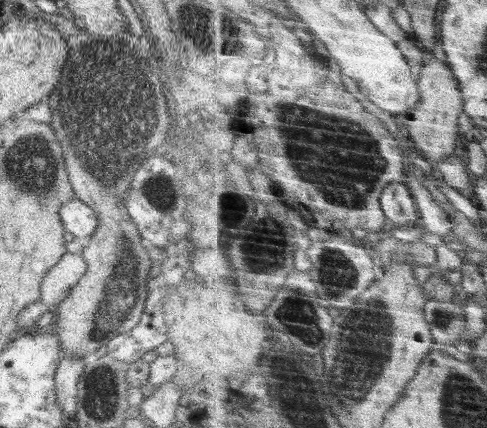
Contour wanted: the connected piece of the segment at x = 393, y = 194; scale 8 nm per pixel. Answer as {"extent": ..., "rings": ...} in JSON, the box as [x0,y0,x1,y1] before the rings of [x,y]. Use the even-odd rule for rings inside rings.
{"extent":[381,180,421,227],"rings":[[[402,180],[385,189],[381,203],[391,224],[407,227],[421,223],[419,206]]]}

